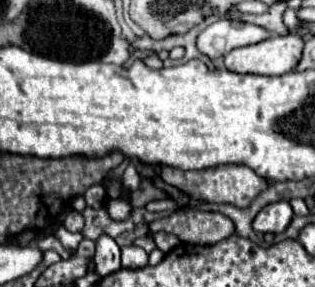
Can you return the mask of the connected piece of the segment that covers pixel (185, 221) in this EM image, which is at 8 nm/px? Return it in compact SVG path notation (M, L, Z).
M177 210L161 220L149 222L149 232L171 232L187 244L211 246L235 234L235 224L221 212L203 210Z

